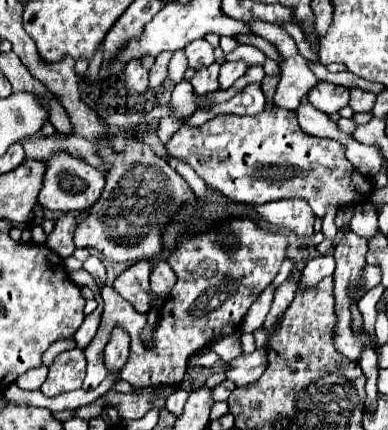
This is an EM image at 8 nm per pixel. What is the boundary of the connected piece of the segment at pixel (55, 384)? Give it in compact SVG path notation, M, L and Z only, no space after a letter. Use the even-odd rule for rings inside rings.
M81 349L65 351L65 355L59 355L55 363L49 367L49 375L45 379L45 385L41 385L41 391L47 397L55 397L59 393L79 389L81 381L85 377L85 355Z

